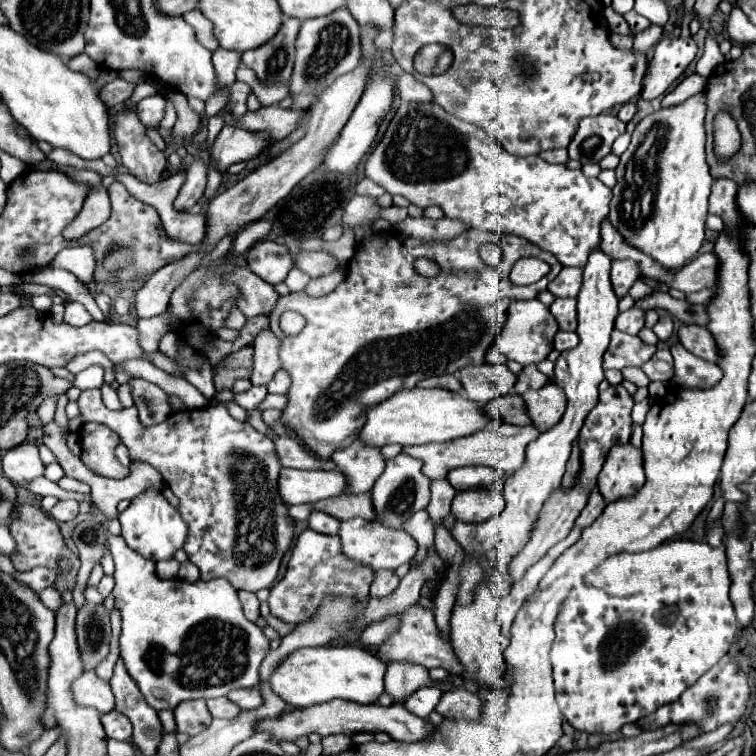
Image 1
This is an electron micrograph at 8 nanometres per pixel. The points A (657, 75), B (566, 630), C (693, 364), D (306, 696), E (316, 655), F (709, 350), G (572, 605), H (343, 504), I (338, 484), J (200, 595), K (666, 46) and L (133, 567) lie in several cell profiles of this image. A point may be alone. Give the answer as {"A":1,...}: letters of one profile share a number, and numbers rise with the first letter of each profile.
{"A":1,"B":2,"C":3,"D":4,"E":4,"F":5,"G":2,"H":6,"I":7,"J":8,"K":1,"L":8}

